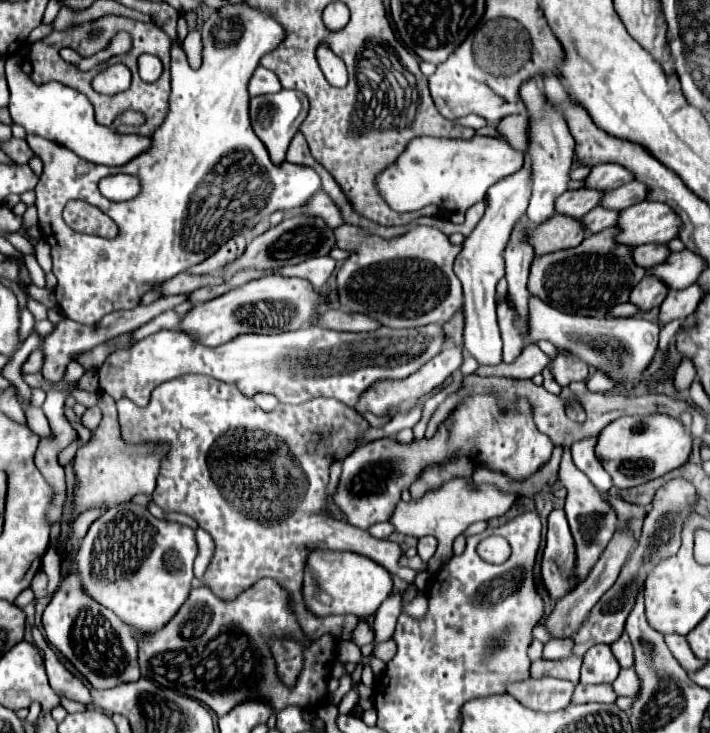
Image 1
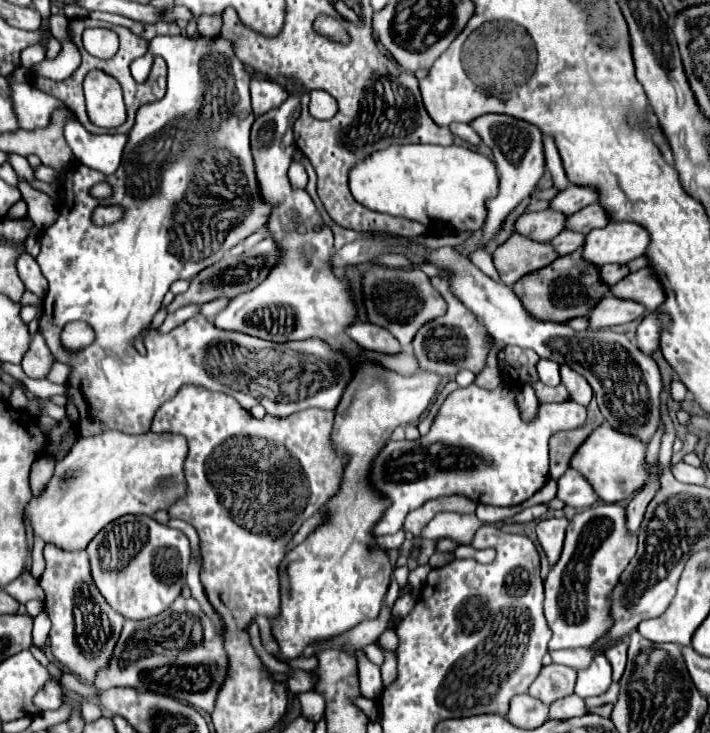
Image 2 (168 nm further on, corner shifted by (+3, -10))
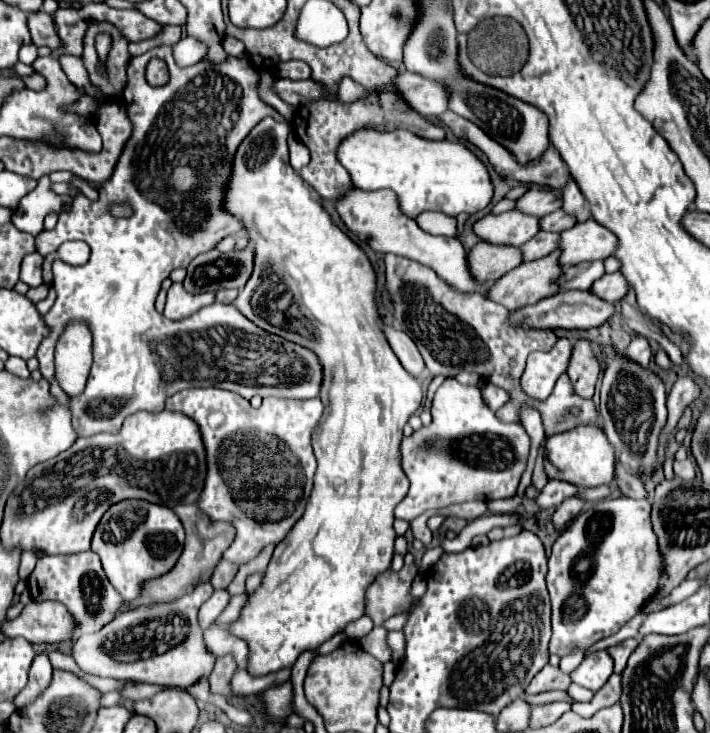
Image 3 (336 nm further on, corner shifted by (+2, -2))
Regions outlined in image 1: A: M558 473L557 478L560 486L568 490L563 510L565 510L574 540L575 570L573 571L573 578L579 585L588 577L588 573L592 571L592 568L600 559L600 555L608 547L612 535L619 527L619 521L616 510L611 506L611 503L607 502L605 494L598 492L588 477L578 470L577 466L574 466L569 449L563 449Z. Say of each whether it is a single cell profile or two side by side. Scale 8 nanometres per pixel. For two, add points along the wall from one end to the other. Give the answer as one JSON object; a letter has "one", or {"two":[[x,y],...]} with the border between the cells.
{"A":"one"}

